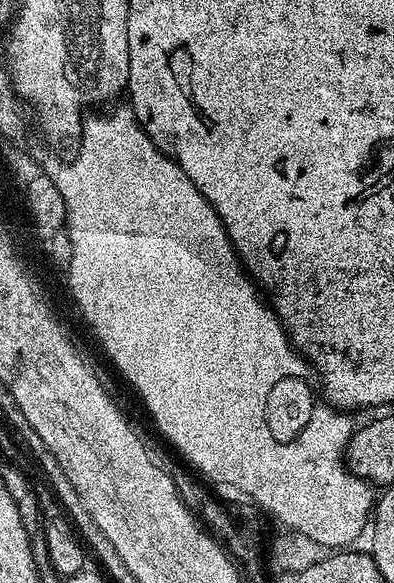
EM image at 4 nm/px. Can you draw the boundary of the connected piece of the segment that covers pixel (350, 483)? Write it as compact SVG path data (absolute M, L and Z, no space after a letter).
M123 106L112 116L95 116L92 120L90 117L84 123L83 135L78 144L79 153L76 154L75 160L61 165L60 168L50 169L49 172L57 190L64 196L67 211L65 231L73 246L71 262L65 269L65 275L71 283L71 296L75 299L80 314L95 331L95 336L99 339L100 346L107 351L108 358L119 367L120 374L139 391L144 406L151 411L156 426L160 428L162 439L165 441L171 436L166 443L172 449L176 448L188 460L187 464L192 469L203 468L203 472L211 472L215 480L231 480L231 484L239 484L242 488L247 488L247 492L255 492L255 496L259 496L259 500L267 504L267 513L272 517L276 516L283 523L281 525L284 529L308 535L314 542L323 544L328 550L343 550L354 545L351 543L362 534L363 527L364 532L368 527L377 503L376 489L360 476L354 476L349 472L345 463L347 443L355 433L356 421L351 421L346 411L330 406L319 406L296 440L284 444L277 442L277 439L269 434L269 427L263 428L263 424L259 424L259 400L263 400L263 392L269 392L286 376L302 377L305 372L303 371L305 361L291 343L291 338L283 329L279 317L261 299L260 289L253 283L252 277L245 274L239 255L231 245L229 234L211 203L203 197L201 190L197 190L197 186L193 186L193 182L185 174L185 170L181 170L178 162L169 159L161 150L157 150L157 146L153 146L143 127L135 121L135 115L131 113L130 107Z

